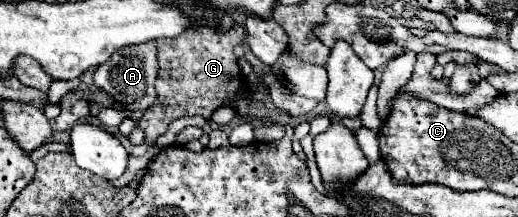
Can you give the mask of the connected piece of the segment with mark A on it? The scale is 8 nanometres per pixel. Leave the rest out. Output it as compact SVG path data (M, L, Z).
M155 41L127 45L115 51L105 65L99 65L95 71L95 85L105 89L117 103L127 111L145 111L155 101L155 77L157 77L157 49Z

